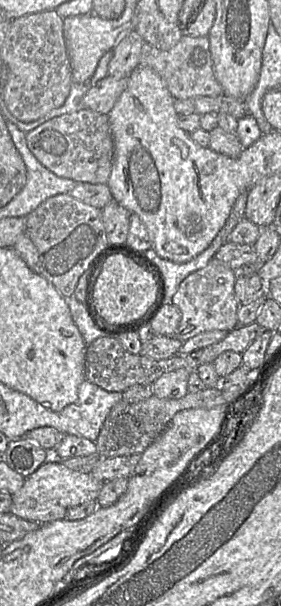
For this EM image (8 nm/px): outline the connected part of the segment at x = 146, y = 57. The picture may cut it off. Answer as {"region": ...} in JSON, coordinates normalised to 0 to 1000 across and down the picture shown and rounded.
{"region":[[[651,58],[641,68],[598,84],[569,83],[512,69],[498,107],[537,112],[566,122],[623,163],[658,165],[701,158],[769,160],[797,155],[786,139],[765,127],[740,59]]]}

